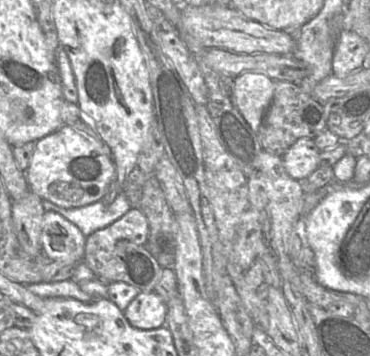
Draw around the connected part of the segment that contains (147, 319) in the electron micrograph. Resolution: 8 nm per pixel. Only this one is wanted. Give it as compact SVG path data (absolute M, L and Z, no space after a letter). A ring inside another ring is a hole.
M155 291L140 292L123 311L129 324L137 329L157 329L166 324L167 303Z

